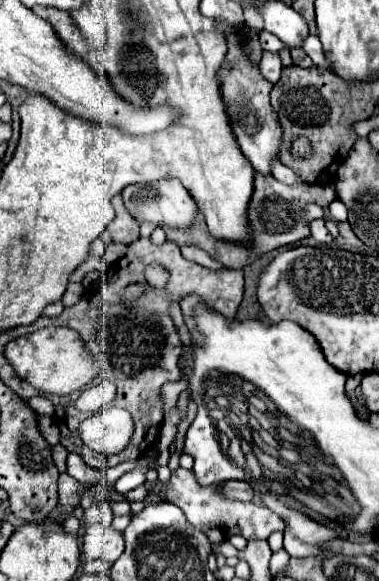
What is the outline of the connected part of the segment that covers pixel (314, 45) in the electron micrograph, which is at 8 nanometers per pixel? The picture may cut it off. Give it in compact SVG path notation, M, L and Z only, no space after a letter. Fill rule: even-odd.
M311 35L311 37L307 39L307 43L303 43L303 51L313 59L313 63L315 63L315 65L331 69L331 63L327 63L325 53L323 53L323 47L321 47L321 41L319 41L319 37L317 37L317 35Z

